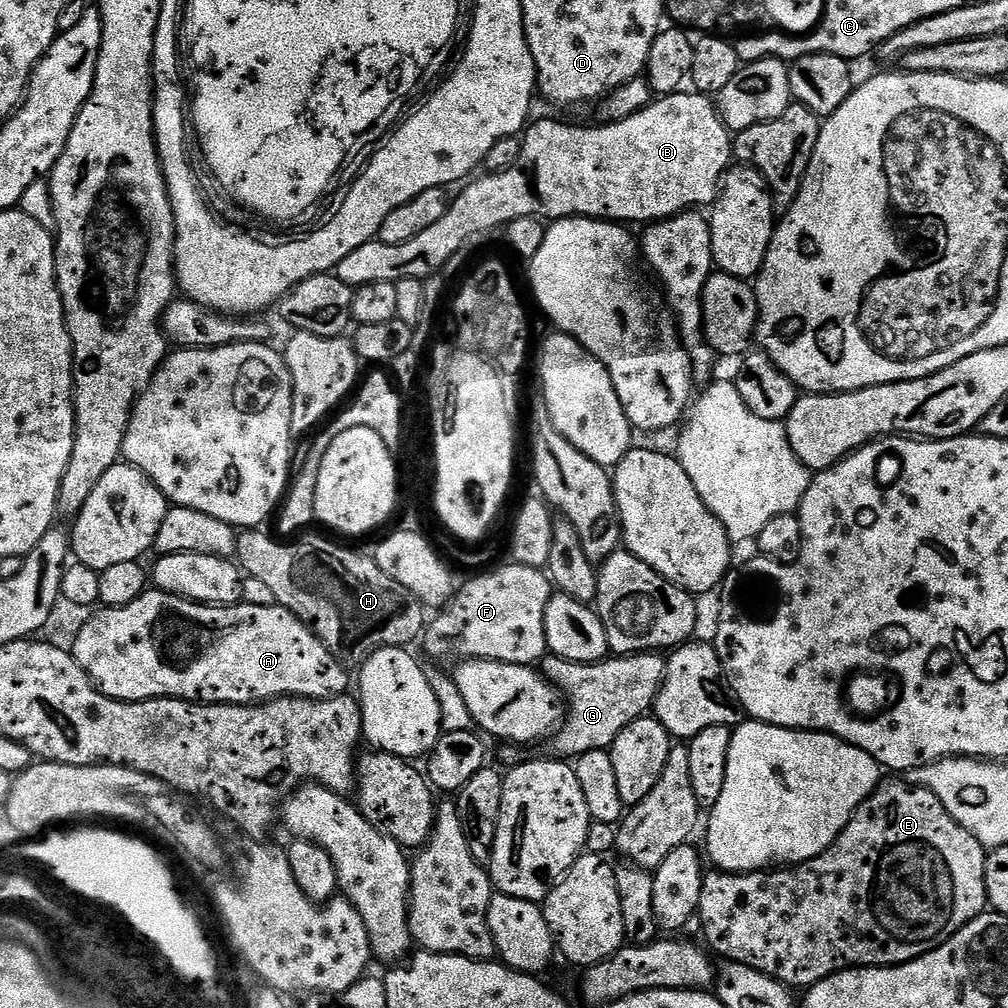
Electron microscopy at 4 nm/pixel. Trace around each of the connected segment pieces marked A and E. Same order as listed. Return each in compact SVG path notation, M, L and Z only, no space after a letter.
M149 590L143 592L134 602L117 608L101 607L93 611L88 621L76 632L76 641L70 644L70 651L77 662L86 670L92 683L104 695L115 700L190 700L198 704L262 704L266 700L275 700L278 696L309 696L315 700L327 700L329 696L343 696L348 689L348 672L336 655L295 614L274 603L270 606L254 606L253 604L199 604L184 596L175 596L169 592Z
M881 783L880 787L858 806L858 810L850 818L850 822L838 834L838 838L818 858L807 860L804 864L784 866L779 870L763 872L722 872L712 870L704 877L700 907L698 909L698 924L708 939L707 947L717 957L733 960L739 964L750 966L762 974L775 980L781 980L793 990L807 990L812 985L822 982L836 972L844 972L847 968L887 968L894 964L905 964L918 959L928 952L933 952L937 946L946 943L954 933L962 930L981 912L985 911L988 902L986 894L986 850L974 838L974 834L966 831L938 802L938 798L930 790L916 788L913 784Z

